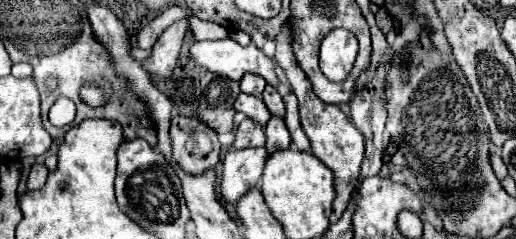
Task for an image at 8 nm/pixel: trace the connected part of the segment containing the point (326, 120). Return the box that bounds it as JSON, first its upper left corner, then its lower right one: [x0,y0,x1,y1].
[276,18,364,218]

